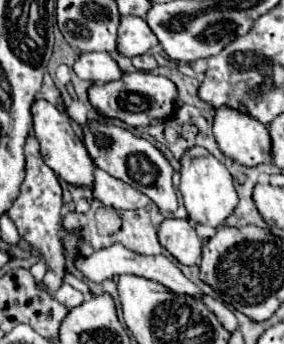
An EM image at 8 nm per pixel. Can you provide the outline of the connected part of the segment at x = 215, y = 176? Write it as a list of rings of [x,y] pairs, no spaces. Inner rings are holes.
[[[201,147],[189,149],[185,153],[185,157],[181,159],[179,191],[183,195],[189,219],[193,219],[201,225],[211,225],[213,229],[223,225],[223,221],[227,217],[231,217],[239,205],[239,195],[235,191],[235,183],[233,183],[231,173],[227,171],[227,167],[219,159],[215,159],[209,151],[205,151]],[[191,155],[195,155],[195,157],[191,159]]]

